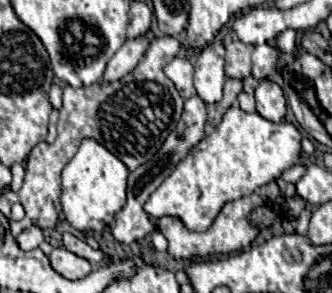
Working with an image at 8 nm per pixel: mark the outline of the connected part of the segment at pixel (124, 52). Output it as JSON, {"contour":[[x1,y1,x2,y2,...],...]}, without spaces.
{"contour":[[148,34,140,36,136,40,124,42,124,46,108,62,100,84,106,86,112,80,120,80,122,76,126,76,126,72,134,70,134,64,138,64,138,60,142,60,142,52,146,52,146,44,148,44]]}

